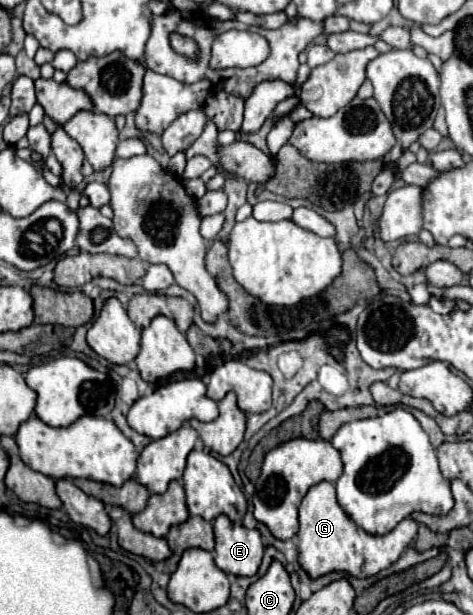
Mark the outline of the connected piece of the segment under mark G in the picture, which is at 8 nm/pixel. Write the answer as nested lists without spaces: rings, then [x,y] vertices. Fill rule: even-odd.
[[[329,481],[313,485],[299,505],[299,565],[311,577],[317,579],[327,573],[347,573],[355,579],[367,579],[377,575],[381,569],[393,565],[407,545],[417,535],[417,523],[407,517],[387,535],[369,535],[359,529],[339,507],[335,499],[335,487]]]

